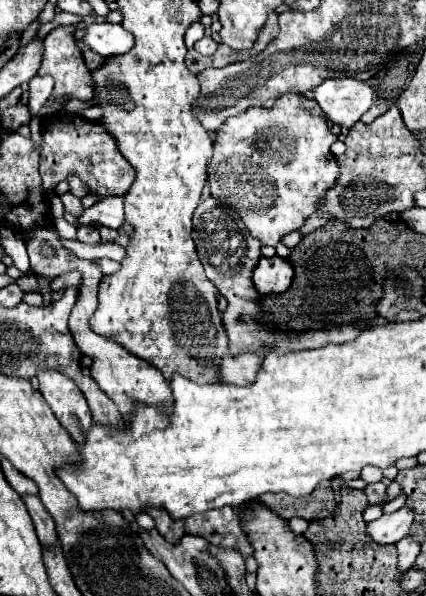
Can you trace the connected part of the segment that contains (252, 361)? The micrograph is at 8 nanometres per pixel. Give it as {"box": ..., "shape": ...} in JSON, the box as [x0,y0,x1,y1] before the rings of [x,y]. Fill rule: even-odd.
{"box":[218,352,260,384],"shape":[[[244,352],[240,356],[234,354],[224,354],[220,368],[218,368],[218,378],[220,382],[232,382],[232,384],[250,384],[260,368],[260,354],[256,352]]]}

